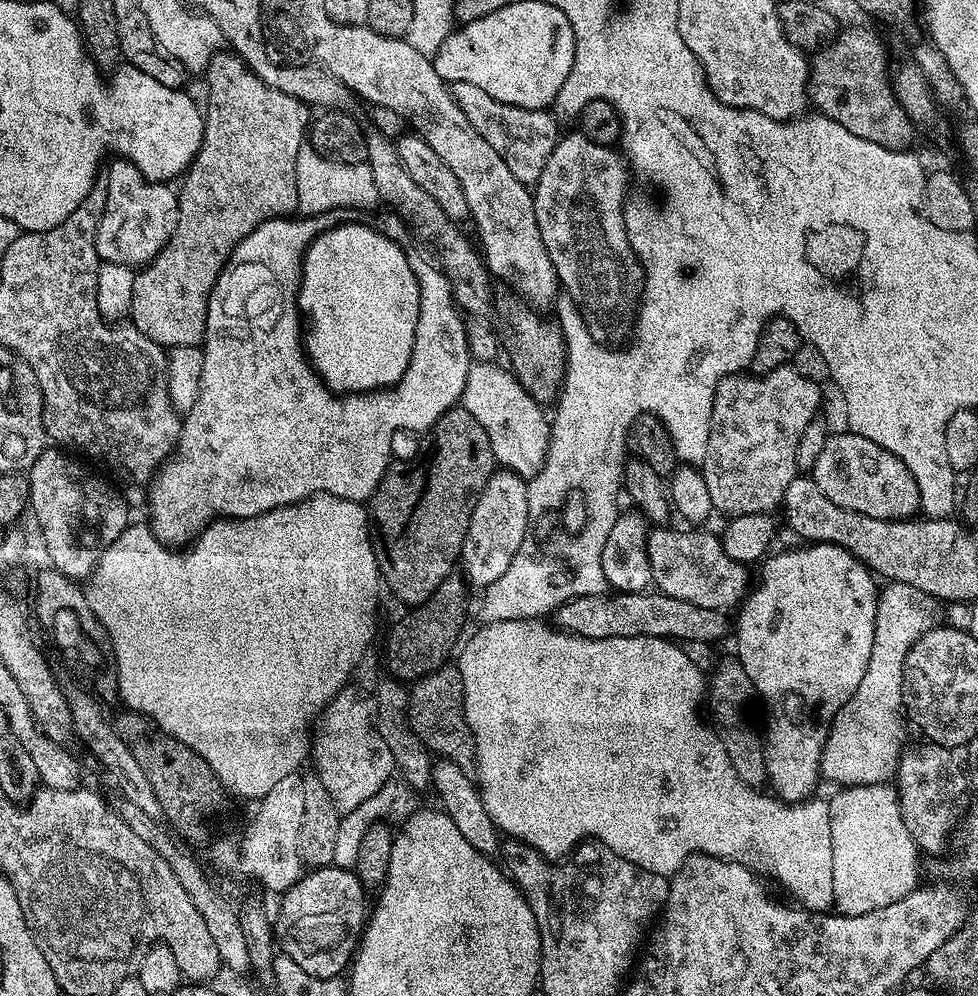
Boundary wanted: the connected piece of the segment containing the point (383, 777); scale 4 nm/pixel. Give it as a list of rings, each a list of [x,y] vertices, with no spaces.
[[[341,687],[340,693],[324,707],[314,725],[314,739],[310,744],[310,756],[316,759],[315,771],[342,814],[362,806],[366,798],[386,787],[396,766],[390,746],[382,742],[382,734],[376,729],[375,695],[352,687]]]

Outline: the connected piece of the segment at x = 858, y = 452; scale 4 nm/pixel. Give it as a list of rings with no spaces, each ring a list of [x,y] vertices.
[[[851,430],[843,431],[837,436],[829,435],[822,454],[818,456],[818,460],[814,462],[810,471],[812,481],[819,486],[822,494],[826,494],[826,498],[830,498],[830,502],[834,502],[846,510],[866,514],[870,518],[907,520],[915,517],[920,512],[920,495],[910,470],[906,470],[904,463],[893,452],[888,452],[882,446],[878,446],[878,442],[870,442],[870,438],[862,438]]]

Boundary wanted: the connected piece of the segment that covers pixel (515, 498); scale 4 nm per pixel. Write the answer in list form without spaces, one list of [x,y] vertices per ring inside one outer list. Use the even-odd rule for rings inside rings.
[[[507,470],[493,472],[474,506],[464,549],[460,551],[459,563],[462,568],[464,564],[463,579],[477,590],[489,588],[498,582],[498,578],[510,570],[510,562],[514,562],[514,554],[518,554],[518,546],[522,546],[527,533],[528,480]]]

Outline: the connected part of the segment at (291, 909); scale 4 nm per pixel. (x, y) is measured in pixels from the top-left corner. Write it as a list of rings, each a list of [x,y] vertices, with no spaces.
[[[329,866],[305,871],[296,884],[283,893],[280,917],[274,920],[274,935],[283,955],[294,958],[306,974],[335,980],[354,959],[366,925],[366,889],[355,871]]]

